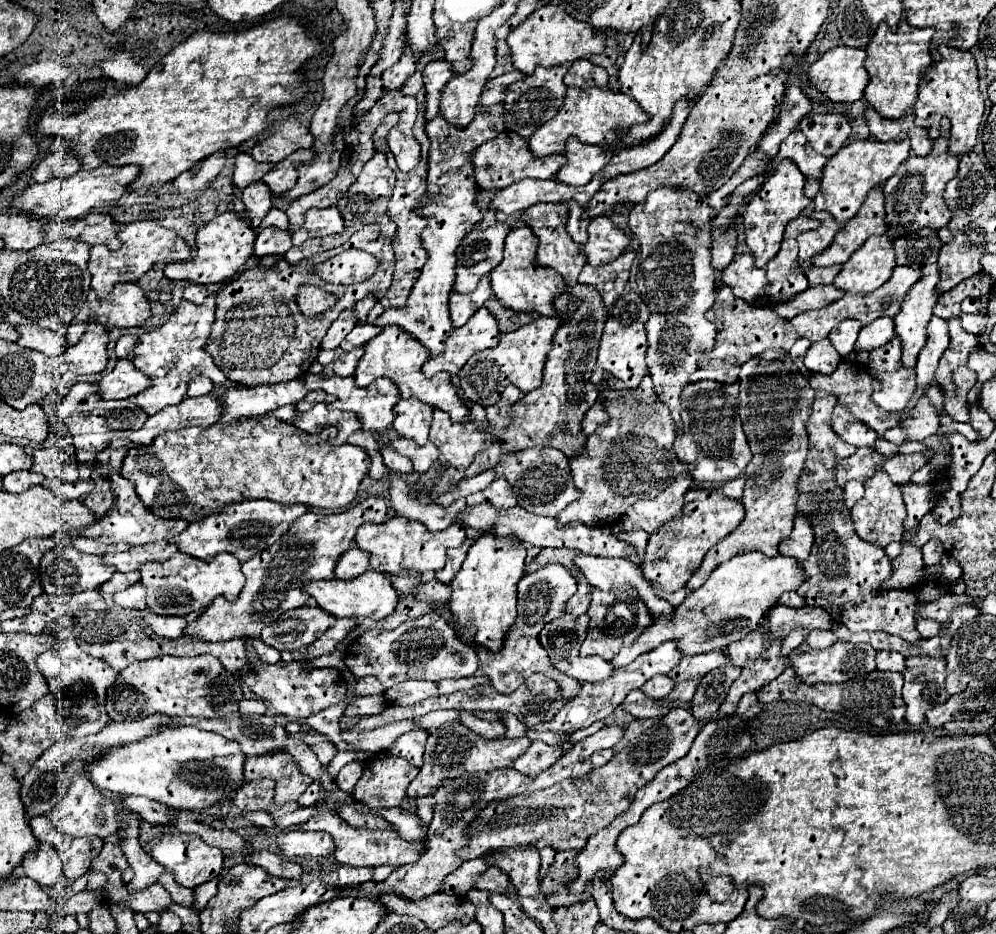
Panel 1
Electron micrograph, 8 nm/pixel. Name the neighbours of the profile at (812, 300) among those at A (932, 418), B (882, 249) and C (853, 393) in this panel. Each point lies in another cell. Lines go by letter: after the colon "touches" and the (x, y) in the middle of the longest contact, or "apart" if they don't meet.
A: apart
B: touches (838, 288)
C: apart

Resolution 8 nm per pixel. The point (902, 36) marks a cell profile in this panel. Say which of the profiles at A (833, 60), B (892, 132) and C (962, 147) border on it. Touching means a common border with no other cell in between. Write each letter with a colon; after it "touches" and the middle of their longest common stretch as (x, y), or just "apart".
A: touches (866, 70)
B: touches (879, 113)
C: touches (919, 84)

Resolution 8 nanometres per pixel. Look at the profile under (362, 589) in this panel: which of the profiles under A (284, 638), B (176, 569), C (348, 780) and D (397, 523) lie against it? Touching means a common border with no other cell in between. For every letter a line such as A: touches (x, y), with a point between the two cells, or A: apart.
A: touches (326, 611)
B: apart
C: apart
D: touches (379, 571)

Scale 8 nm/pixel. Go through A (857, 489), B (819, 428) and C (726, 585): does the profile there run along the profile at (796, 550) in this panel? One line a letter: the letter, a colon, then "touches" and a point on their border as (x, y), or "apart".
A: apart
B: touches (812, 532)
C: touches (790, 556)

